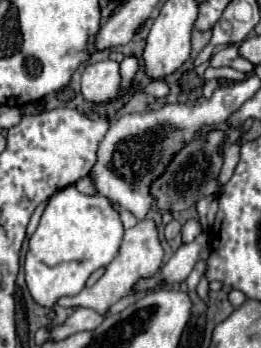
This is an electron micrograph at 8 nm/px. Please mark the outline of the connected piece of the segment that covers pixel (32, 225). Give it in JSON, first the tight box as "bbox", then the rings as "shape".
{"bbox":[26,200,48,238],"shape":[[[48,200],[45,202],[41,203],[40,206],[38,206],[35,209],[35,212],[33,213],[30,222],[28,224],[27,230],[26,230],[26,238],[30,238],[35,230],[37,229],[37,226],[39,224],[39,220],[41,219],[41,216],[45,210],[45,206],[47,206]]]}

